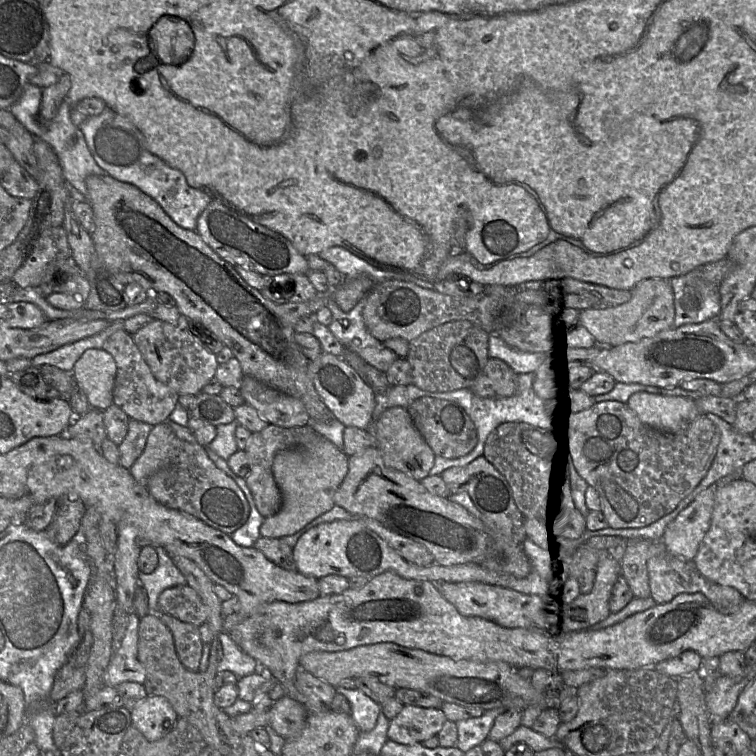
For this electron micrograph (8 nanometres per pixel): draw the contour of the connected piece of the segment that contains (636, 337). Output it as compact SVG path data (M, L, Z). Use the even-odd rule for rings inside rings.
M644 279L637 283L631 292L631 299L623 304L584 311L583 325L594 336L597 345L613 347L627 342L637 342L674 326L674 293L669 279Z

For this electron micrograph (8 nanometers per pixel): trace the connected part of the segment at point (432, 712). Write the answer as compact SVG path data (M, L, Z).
M404 706L389 721L388 740L412 745L436 736L448 719L441 709Z

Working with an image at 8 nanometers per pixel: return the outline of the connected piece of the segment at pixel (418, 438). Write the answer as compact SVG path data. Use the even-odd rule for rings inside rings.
M395 406L386 409L375 422L374 444L379 448L385 465L420 481L430 475L435 454L414 426L406 408Z

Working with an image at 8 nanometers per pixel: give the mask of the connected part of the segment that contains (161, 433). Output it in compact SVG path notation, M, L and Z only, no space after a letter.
M167 422L155 425L143 453L130 468L135 480L147 486L150 476L170 461L181 442Z

